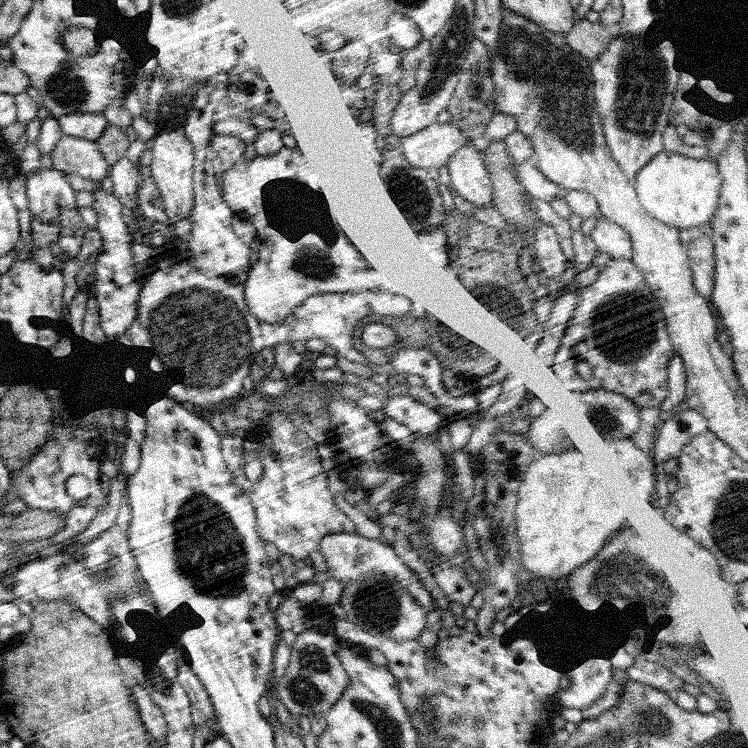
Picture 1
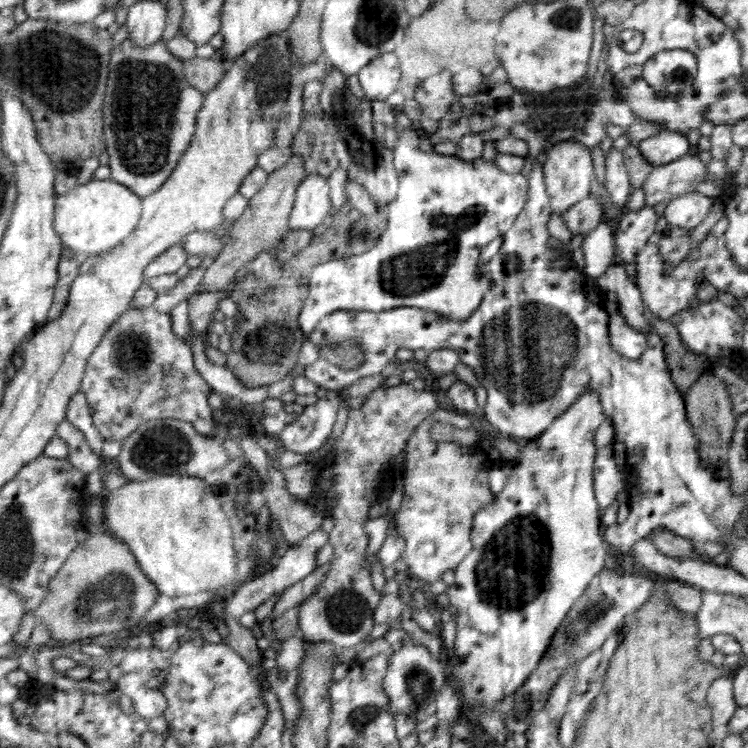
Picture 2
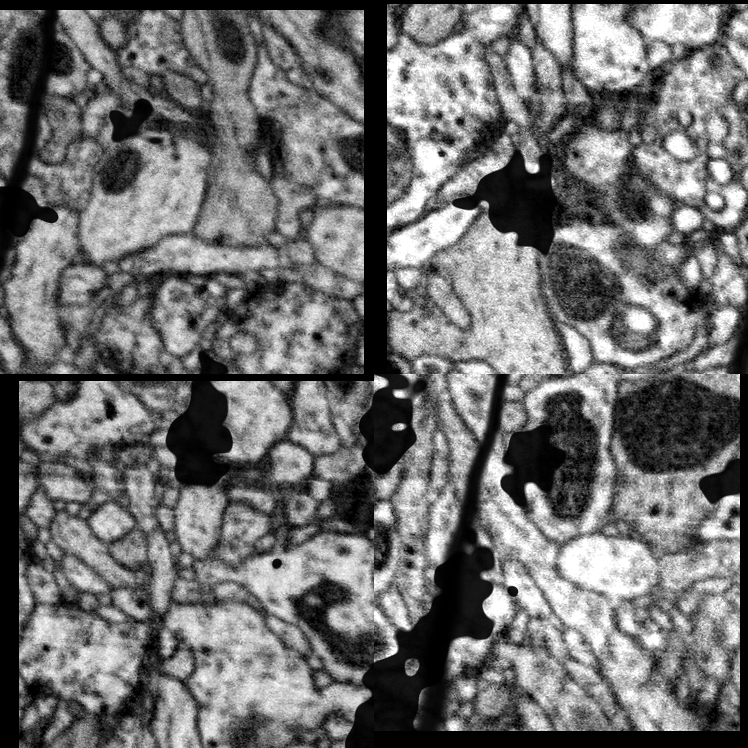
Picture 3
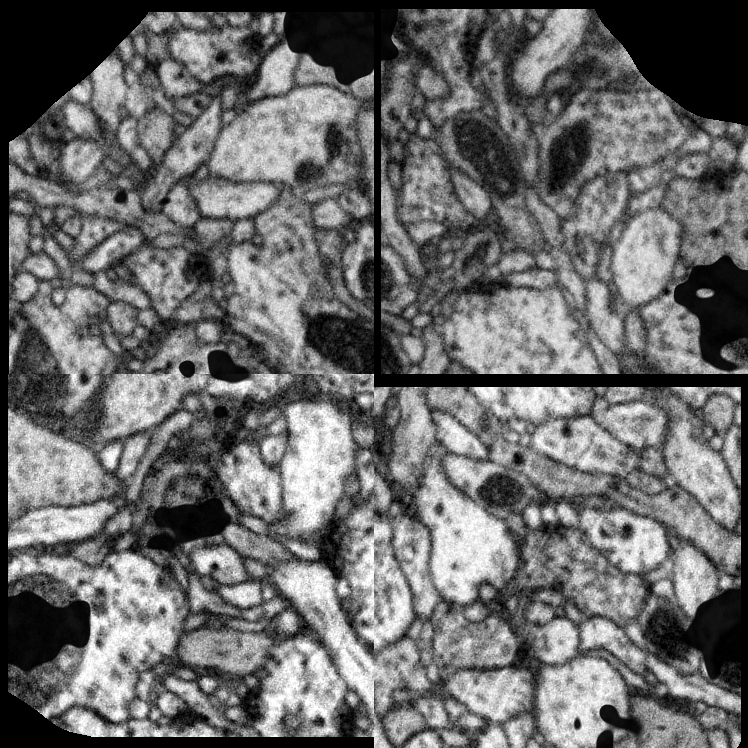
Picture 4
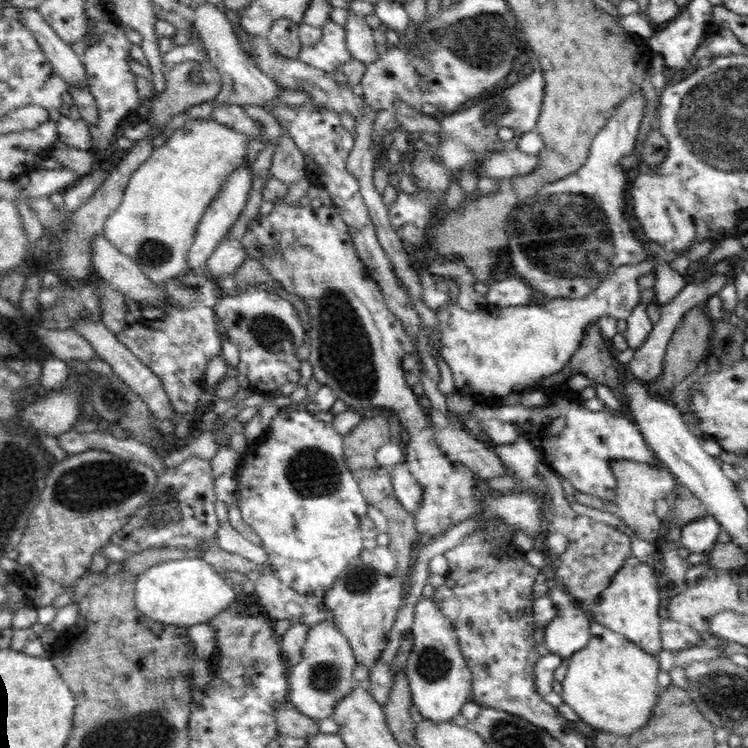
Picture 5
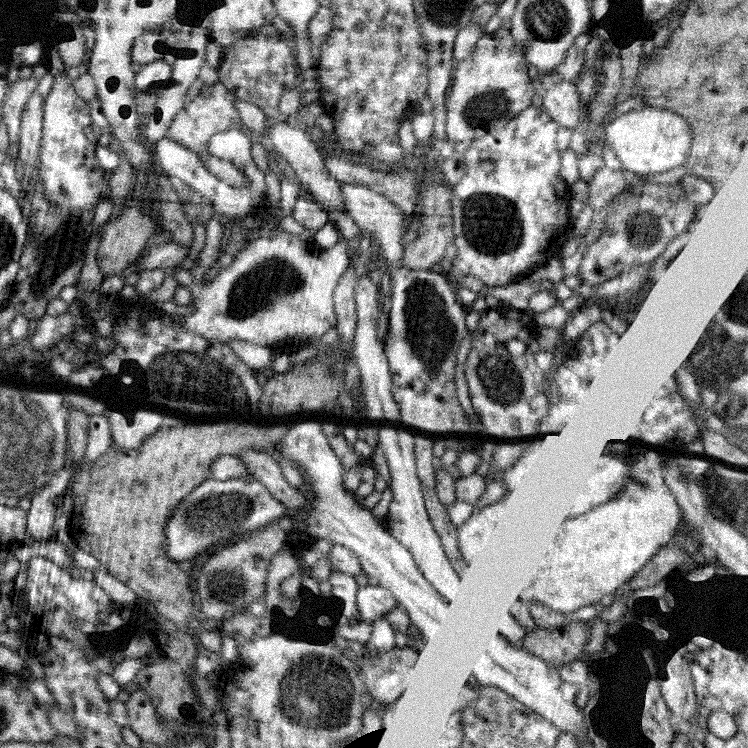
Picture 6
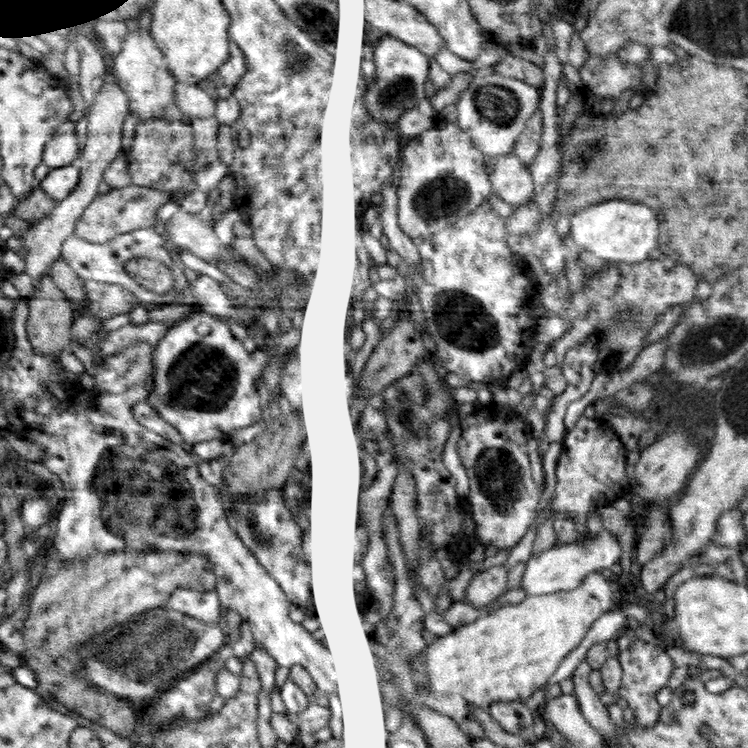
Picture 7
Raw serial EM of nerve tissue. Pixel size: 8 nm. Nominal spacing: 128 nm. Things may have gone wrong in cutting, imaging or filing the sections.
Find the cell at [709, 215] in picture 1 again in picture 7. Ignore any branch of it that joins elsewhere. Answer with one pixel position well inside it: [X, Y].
[622, 232]

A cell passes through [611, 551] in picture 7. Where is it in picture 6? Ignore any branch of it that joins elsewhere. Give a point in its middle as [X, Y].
[601, 478]

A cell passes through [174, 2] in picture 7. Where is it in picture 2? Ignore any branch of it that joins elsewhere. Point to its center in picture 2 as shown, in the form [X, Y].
[543, 48]

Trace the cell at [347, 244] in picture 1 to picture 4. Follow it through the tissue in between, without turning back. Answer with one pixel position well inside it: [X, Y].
[471, 546]

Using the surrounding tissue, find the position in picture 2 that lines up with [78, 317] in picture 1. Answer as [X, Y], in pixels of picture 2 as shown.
[655, 340]

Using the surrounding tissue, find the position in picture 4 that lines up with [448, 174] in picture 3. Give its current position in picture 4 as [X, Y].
[72, 551]

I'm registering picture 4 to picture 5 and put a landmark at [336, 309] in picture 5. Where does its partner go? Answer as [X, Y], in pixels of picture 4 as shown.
[331, 330]

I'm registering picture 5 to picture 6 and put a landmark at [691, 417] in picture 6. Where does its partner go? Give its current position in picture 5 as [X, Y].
[125, 356]

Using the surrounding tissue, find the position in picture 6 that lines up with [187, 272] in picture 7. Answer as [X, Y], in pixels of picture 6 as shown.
[274, 175]

